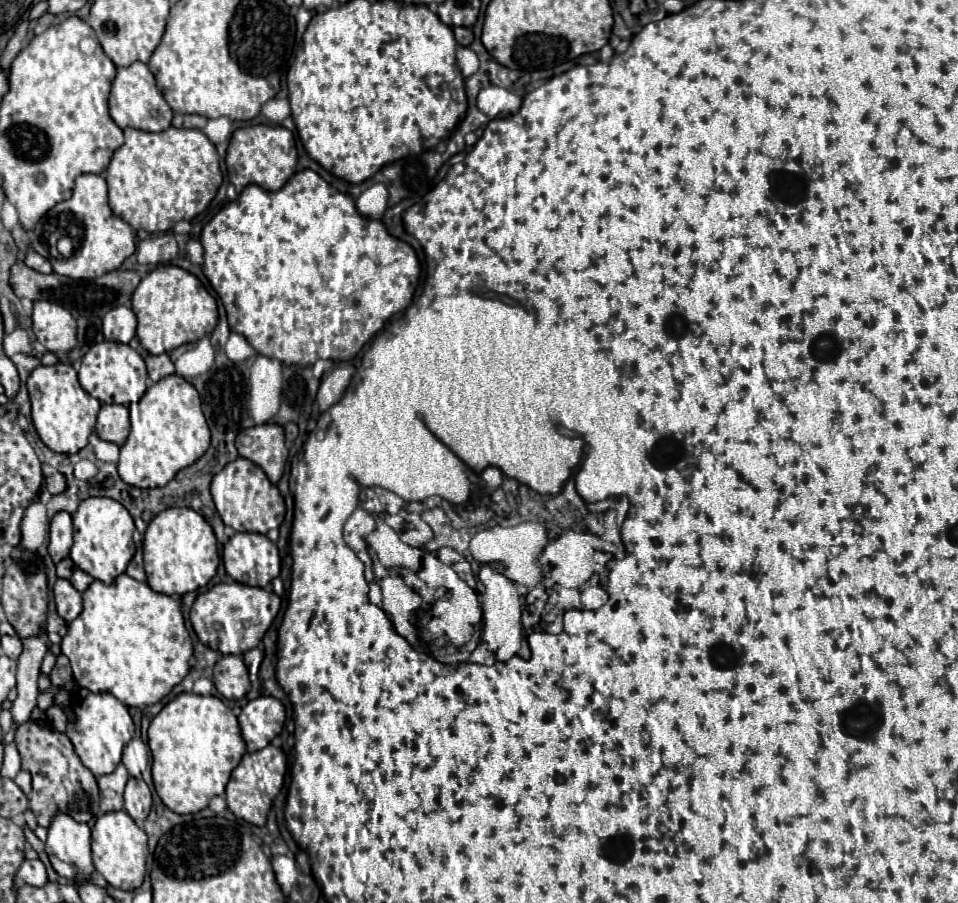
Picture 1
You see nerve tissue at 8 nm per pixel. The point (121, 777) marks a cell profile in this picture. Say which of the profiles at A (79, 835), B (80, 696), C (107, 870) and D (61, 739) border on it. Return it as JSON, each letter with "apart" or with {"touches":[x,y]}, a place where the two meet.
{"A":"apart","B":{"touches":[111,772]},"C":{"touches":[112,811]},"D":{"touches":[98,795]}}

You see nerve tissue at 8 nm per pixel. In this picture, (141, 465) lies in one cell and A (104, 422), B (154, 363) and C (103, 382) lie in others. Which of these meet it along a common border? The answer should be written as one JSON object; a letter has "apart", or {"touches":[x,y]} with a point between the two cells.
{"A":{"touches":[130,426]},"B":{"touches":[162,379]},"C":{"touches":[140,397]}}

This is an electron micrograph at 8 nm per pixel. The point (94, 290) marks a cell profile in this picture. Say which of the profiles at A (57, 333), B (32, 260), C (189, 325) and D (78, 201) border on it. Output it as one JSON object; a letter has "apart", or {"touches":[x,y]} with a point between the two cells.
{"A":{"touches":[57,305]},"B":{"touches":[35,270]},"C":{"touches":[135,290]},"D":{"touches":[85,278]}}

